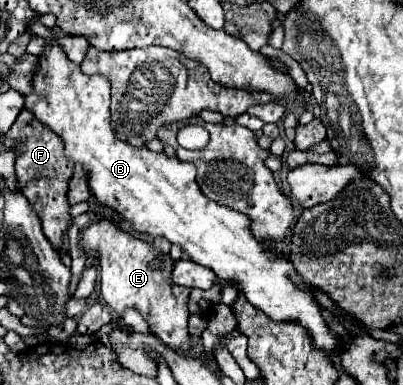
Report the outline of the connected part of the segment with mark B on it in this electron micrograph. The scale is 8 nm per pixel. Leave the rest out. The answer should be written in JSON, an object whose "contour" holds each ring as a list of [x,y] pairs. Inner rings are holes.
{"contour":[[[51,45],[45,49],[39,71],[33,77],[33,91],[25,95],[25,107],[63,139],[65,155],[69,161],[83,165],[87,183],[99,203],[115,209],[139,233],[169,239],[195,263],[213,269],[219,279],[229,281],[233,287],[239,285],[247,301],[271,319],[301,323],[309,329],[315,347],[341,349],[341,341],[327,329],[313,293],[295,287],[295,281],[303,279],[293,265],[281,255],[263,249],[251,235],[249,219],[243,213],[207,199],[195,183],[193,165],[165,153],[153,153],[147,147],[131,147],[115,137],[109,125],[109,89],[107,77],[83,75],[61,47]]]}

